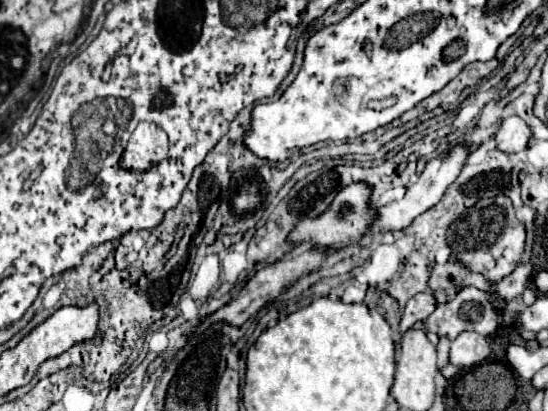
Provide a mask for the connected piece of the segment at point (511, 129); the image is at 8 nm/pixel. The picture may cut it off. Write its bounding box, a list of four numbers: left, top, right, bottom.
[495,115,531,153]

